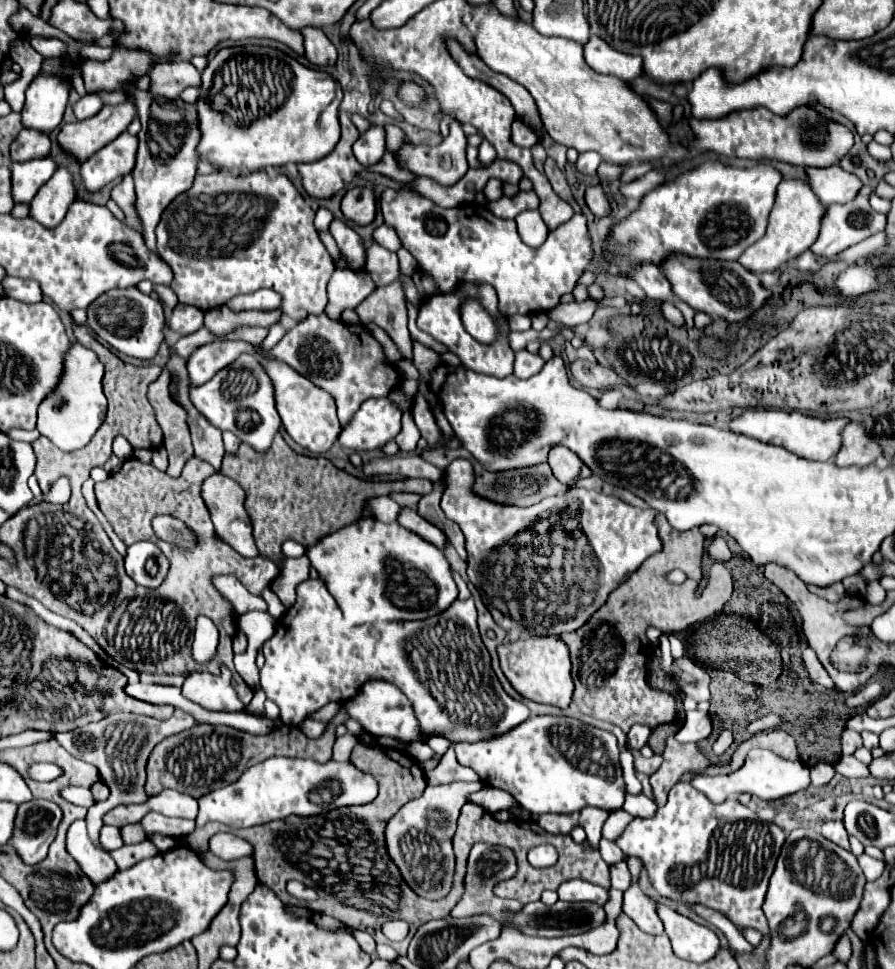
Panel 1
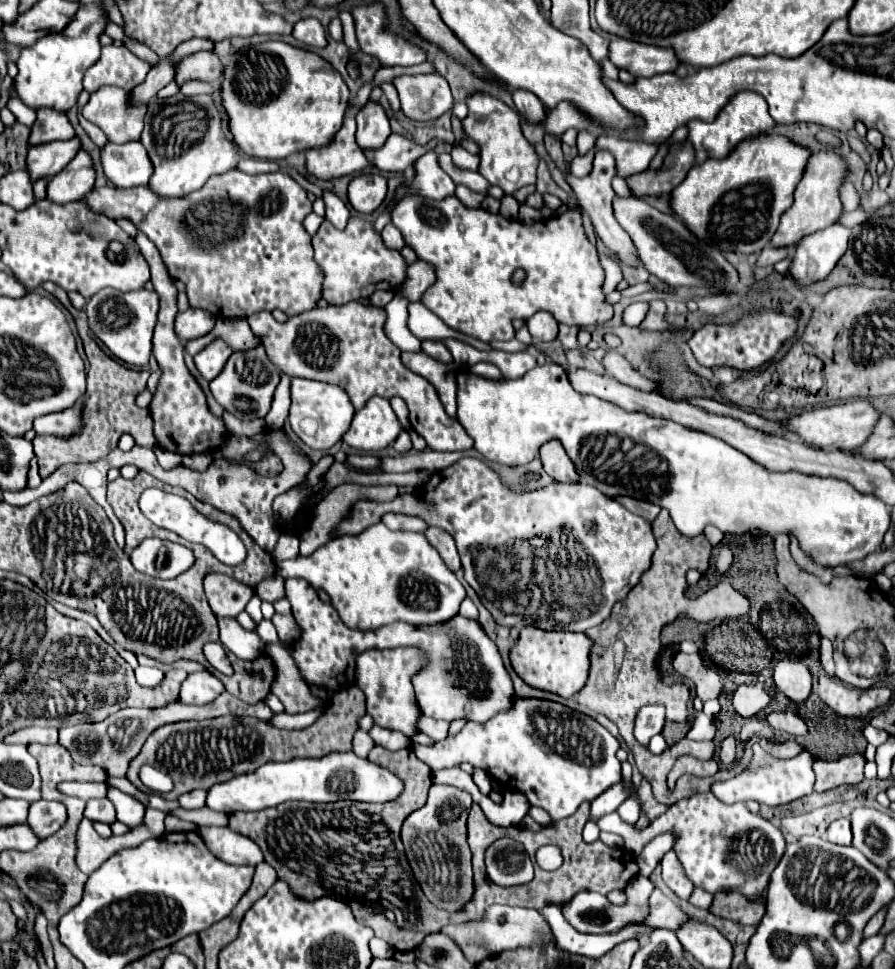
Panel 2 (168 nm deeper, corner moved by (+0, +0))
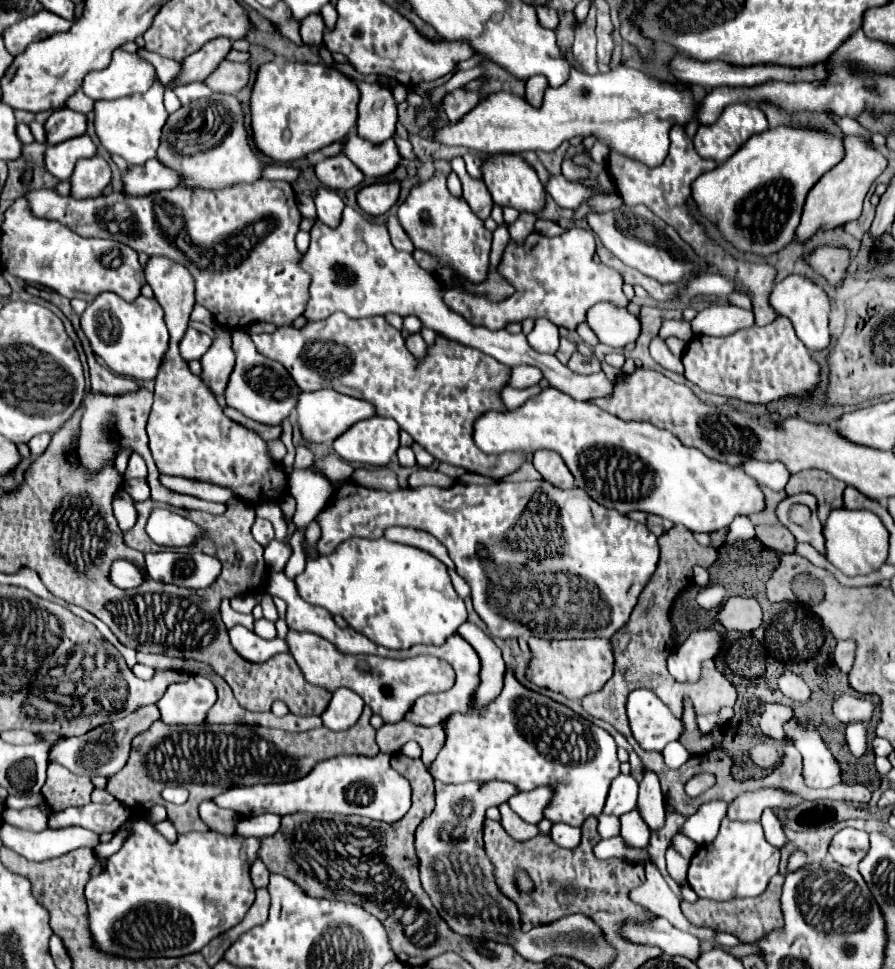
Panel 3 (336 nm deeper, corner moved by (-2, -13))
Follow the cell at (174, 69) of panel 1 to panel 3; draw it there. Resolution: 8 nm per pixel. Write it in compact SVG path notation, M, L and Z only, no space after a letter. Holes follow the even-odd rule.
M224 60L204 84L212 92L228 92L228 94L238 94L250 80L250 62L230 62Z

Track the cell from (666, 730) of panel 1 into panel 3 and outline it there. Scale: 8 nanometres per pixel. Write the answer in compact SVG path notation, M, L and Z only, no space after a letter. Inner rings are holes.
M686 696L684 698L684 714L682 714L682 720L684 720L684 736L680 736L680 742L686 746L686 750L690 754L704 754L708 750L714 748L714 738L712 736L704 736L700 730L698 730L698 724L696 724L696 714L694 714L694 708L692 708L692 702L690 698Z

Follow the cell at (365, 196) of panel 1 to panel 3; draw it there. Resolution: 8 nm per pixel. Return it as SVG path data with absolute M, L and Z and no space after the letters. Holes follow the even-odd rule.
M376 182L370 186L364 186L358 192L358 204L360 208L370 214L370 216L380 216L384 212L388 212L400 194L400 182Z

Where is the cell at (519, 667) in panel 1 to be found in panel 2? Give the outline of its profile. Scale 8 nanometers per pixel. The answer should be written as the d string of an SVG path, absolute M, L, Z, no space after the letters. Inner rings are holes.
M524 627L520 631L518 643L510 651L510 661L518 677L530 687L570 699L586 683L588 651L590 639L582 633L558 633L558 631L542 631L538 627Z

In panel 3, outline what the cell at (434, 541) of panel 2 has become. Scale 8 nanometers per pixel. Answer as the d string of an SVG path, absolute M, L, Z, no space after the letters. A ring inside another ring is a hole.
M450 570L450 578L452 578L452 584L454 584L454 590L458 592L458 596L460 598L466 598L466 596L470 596L470 586L458 576L458 572L454 572L454 570Z

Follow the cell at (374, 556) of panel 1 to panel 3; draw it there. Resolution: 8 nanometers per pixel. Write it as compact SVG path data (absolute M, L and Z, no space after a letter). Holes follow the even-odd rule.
M384 538L346 540L336 548L336 552L308 560L304 572L296 576L294 584L302 600L344 616L352 628L364 632L364 636L372 638L372 642L392 650L406 650L416 644L442 646L446 638L456 634L458 626L466 622L466 606L452 588L448 568L420 548L388 542Z

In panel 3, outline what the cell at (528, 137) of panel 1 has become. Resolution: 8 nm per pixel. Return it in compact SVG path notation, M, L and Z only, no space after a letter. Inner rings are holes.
M532 76L532 78L528 78L528 82L526 82L526 96L528 96L528 100L532 100L532 104L540 104L546 86L548 86L546 76Z

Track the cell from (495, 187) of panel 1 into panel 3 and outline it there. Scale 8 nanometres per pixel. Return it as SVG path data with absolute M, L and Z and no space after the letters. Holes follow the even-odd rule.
M490 156L484 164L484 182L492 194L494 204L498 206L510 206L518 212L530 212L530 214L540 214L546 206L546 192L542 182L538 180L534 168L524 162L520 156Z

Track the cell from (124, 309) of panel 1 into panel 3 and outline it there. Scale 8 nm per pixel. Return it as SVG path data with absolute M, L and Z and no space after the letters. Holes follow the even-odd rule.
M102 292L88 304L80 326L94 354L100 356L110 370L134 380L152 380L168 350L168 330L162 316L162 308L154 298L138 296L134 302L126 302L114 292Z

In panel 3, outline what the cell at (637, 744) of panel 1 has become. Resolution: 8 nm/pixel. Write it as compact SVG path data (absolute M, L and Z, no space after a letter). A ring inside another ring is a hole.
M632 690L628 694L626 712L634 738L644 750L662 752L668 742L678 740L684 732L682 720L676 718L652 690Z

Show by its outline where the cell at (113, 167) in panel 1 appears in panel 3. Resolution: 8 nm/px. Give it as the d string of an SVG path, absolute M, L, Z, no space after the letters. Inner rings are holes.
M148 160L144 166L130 166L128 172L124 172L124 192L132 192L136 196L158 192L158 190L170 190L180 186L180 174L168 166L164 166L158 160Z

